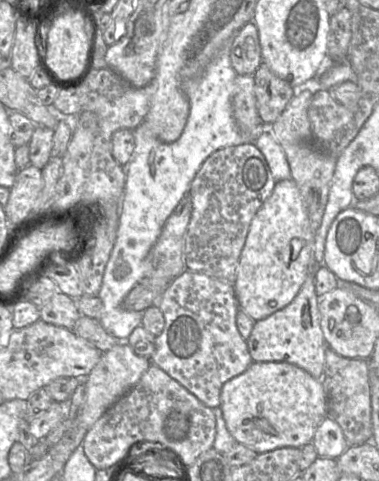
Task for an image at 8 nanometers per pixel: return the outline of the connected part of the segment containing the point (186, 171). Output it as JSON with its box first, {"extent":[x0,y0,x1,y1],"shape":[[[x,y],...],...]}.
{"extent":[97,36,249,341],"shape":[[[233,36],[228,39],[214,58],[207,64],[201,74],[185,82],[185,94],[189,100],[189,115],[180,137],[171,143],[159,141],[150,131],[145,121],[134,129],[135,149],[131,160],[125,166],[125,189],[121,201],[117,235],[110,258],[105,267],[102,285],[97,294],[104,310],[100,323],[104,329],[119,341],[126,341],[132,331],[141,325],[143,312],[129,311],[123,308],[123,301],[132,288],[146,276],[146,257],[157,242],[162,228],[182,198],[189,193],[190,185],[204,161],[215,151],[249,143],[249,137],[240,129],[233,116],[233,83],[237,76],[231,65],[230,49]]]}

